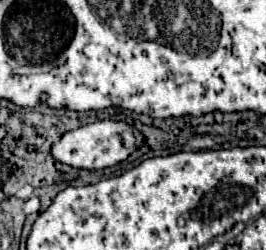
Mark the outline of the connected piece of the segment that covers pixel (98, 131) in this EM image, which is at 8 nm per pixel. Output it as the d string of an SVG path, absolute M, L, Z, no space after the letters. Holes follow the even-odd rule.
M98 120L92 124L86 124L78 130L66 132L58 144L52 146L52 154L56 160L74 166L74 168L84 168L84 170L102 170L102 168L110 168L114 164L124 162L136 148L140 148L144 144L144 136L140 134L140 130L132 128L126 122L116 122L116 120ZM124 130L132 130L136 144L126 144L124 142Z

